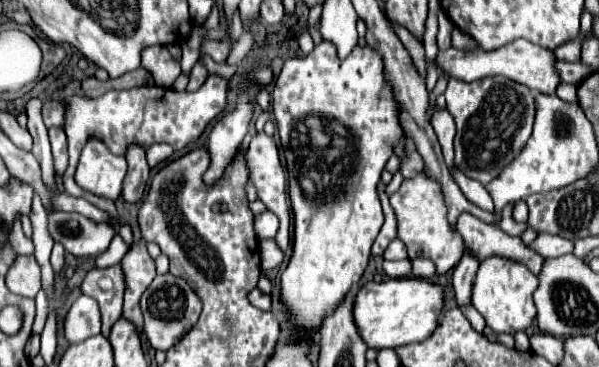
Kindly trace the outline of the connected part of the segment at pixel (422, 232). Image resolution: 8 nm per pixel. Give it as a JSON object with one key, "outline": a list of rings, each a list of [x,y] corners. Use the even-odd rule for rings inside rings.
{"outline":[[[421,173],[413,179],[403,181],[399,191],[393,193],[389,201],[397,217],[397,239],[405,243],[409,259],[427,257],[437,265],[437,273],[447,273],[449,269],[453,269],[461,259],[465,247],[461,235],[447,223],[447,209],[443,203],[443,195],[439,193],[439,185]]]}

